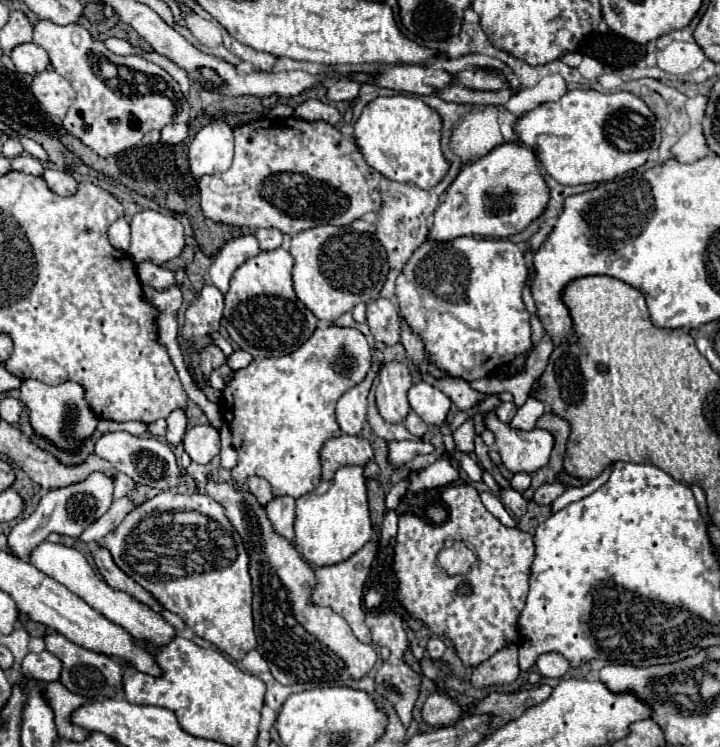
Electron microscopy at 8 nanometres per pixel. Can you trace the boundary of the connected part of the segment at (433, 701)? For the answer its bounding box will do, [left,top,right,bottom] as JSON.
[423,692,461,726]

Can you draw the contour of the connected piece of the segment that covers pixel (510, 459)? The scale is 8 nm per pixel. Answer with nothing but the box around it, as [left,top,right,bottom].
[487,412,555,474]

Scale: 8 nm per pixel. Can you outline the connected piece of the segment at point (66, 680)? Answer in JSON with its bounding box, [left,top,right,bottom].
[45,634,123,700]

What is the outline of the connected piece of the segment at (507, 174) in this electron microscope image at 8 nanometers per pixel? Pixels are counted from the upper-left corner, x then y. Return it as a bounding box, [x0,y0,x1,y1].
[427,144,549,242]

